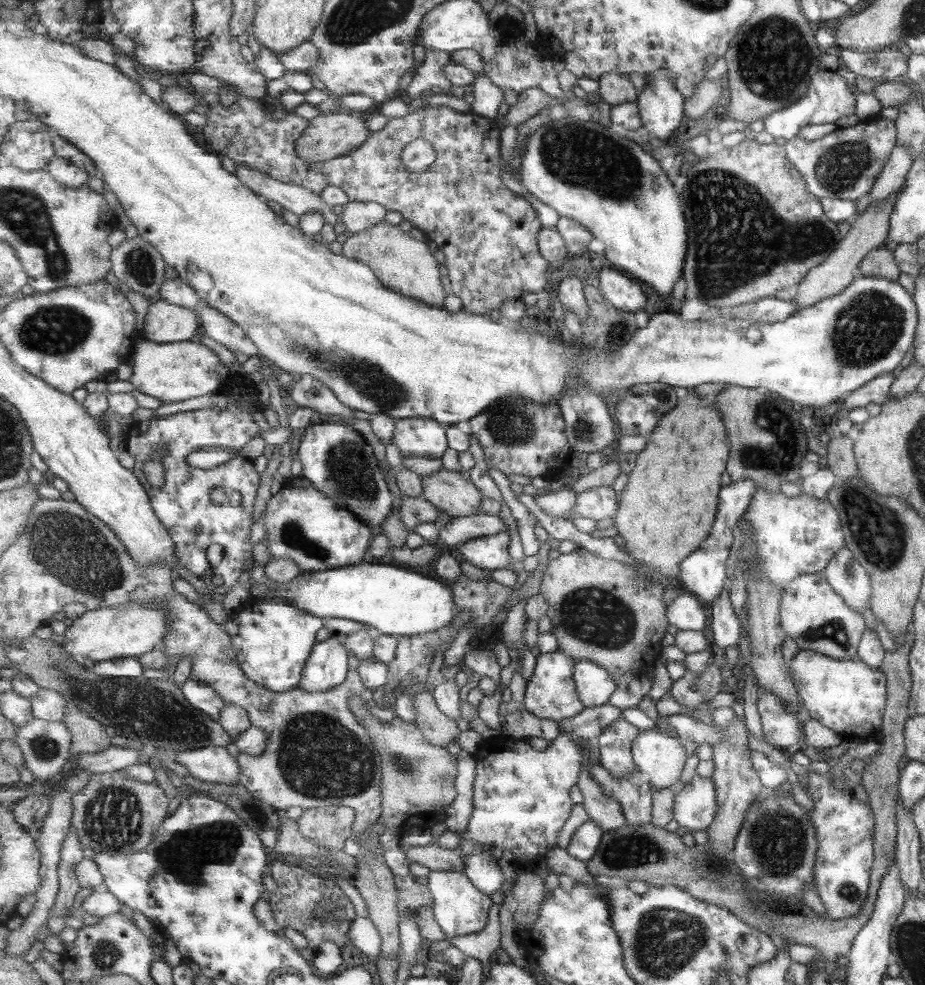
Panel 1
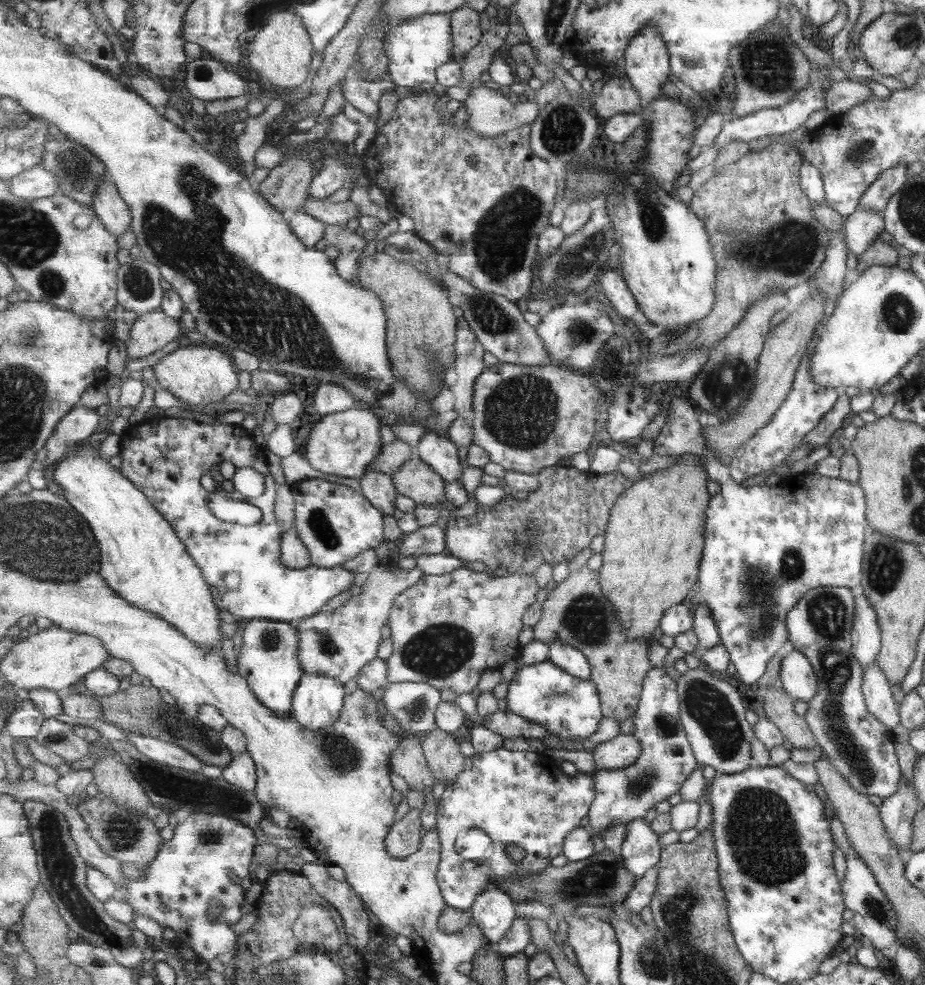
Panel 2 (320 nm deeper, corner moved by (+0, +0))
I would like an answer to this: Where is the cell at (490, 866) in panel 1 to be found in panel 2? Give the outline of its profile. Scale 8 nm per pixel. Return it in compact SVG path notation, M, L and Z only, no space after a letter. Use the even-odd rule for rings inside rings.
M491 886L480 894L470 914L483 935L494 947L501 942L517 920L516 902L501 888Z

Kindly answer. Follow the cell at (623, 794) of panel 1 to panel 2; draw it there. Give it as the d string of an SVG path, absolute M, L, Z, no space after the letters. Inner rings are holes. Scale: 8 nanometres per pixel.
M638 818L627 826L627 840L619 855L623 857L626 869L632 872L638 881L660 863L664 847L659 842L660 834L643 818Z

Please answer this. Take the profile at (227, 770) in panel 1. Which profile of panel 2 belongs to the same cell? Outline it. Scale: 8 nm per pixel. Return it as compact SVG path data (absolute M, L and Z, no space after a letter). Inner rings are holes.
M131 732L131 734L126 734L126 738L141 754L161 764L179 767L191 772L200 771L205 764L199 757L181 748L181 746L164 742L153 738L153 736L141 736L137 732Z

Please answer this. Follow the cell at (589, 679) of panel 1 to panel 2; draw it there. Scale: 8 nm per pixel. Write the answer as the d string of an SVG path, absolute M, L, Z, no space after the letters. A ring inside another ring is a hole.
M561 641L548 643L550 651L548 660L560 666L573 676L589 680L592 678L592 666L583 652Z

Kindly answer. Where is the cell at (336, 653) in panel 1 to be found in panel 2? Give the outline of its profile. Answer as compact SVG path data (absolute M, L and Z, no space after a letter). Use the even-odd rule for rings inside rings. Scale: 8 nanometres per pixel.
M305 673L292 702L292 716L307 730L322 731L338 722L345 701L342 682Z

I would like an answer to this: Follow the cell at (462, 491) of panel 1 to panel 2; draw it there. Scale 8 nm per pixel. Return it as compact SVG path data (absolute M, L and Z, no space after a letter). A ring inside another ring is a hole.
M419 457L407 460L392 476L398 495L405 495L417 505L447 504L447 483Z

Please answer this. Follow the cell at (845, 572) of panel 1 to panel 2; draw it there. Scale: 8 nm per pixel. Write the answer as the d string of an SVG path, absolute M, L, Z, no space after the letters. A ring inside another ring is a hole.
M859 590L855 591L854 624L850 633L854 658L863 669L874 662L880 651L880 630L876 623L875 611Z

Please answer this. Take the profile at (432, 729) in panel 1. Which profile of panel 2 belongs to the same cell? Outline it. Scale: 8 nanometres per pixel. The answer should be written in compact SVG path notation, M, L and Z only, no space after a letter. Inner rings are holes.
M437 728L422 736L422 746L434 778L444 780L445 786L455 782L464 771L467 757L453 734Z

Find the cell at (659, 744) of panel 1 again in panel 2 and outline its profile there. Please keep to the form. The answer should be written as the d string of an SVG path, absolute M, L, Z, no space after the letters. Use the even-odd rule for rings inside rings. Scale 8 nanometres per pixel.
M618 735L599 743L593 750L594 770L622 769L632 764L641 756L642 744L633 735Z

